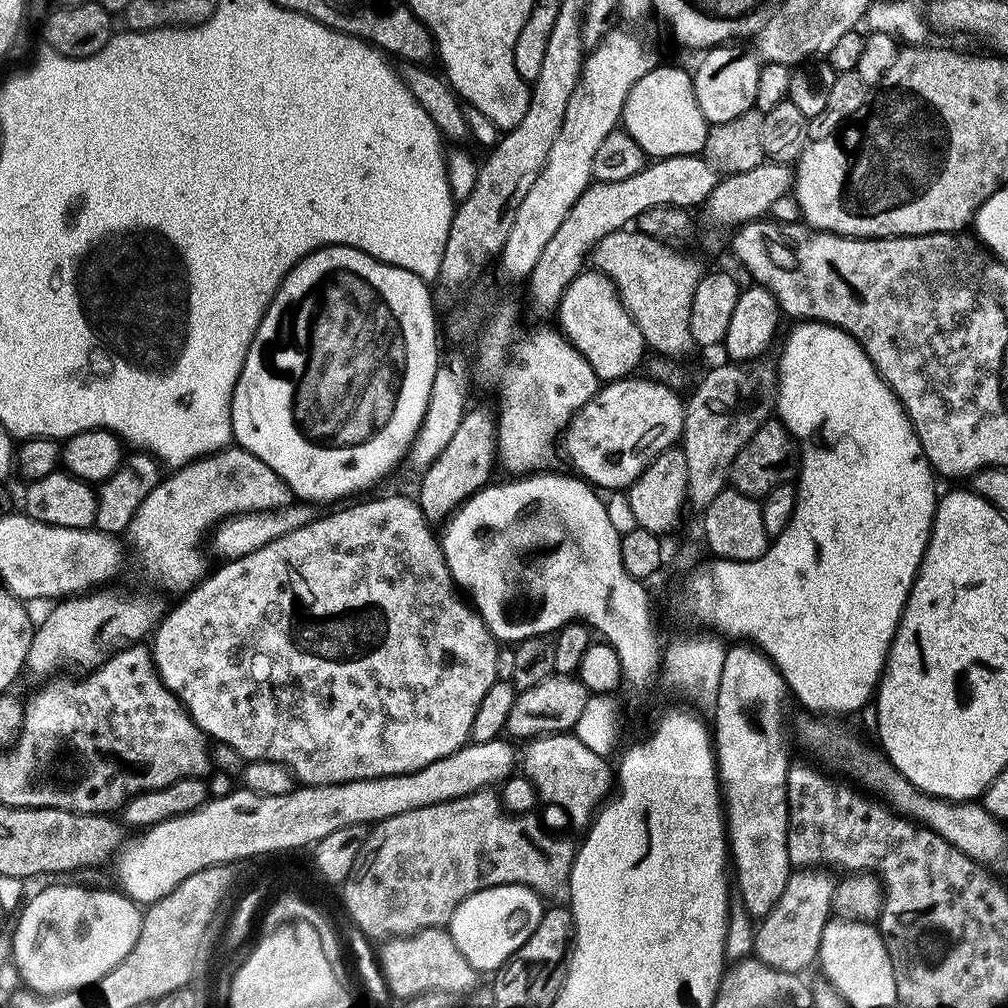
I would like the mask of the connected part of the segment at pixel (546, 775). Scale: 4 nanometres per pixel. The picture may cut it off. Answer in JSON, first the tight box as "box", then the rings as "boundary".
{"box":[522,732,614,830],"boundary":[[[572,732],[538,736],[523,745],[522,768],[541,801],[561,808],[579,830],[587,829],[598,809],[614,788],[614,768],[605,757],[594,754]]]}

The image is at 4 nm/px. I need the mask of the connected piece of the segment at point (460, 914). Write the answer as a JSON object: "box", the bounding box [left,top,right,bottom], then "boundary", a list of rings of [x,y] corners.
{"box":[446,884,546,974],"boundary":[[[517,884],[483,888],[478,894],[470,894],[470,898],[453,910],[452,920],[446,927],[466,962],[474,965],[477,973],[492,974],[519,950],[530,934],[534,934],[546,911],[546,904],[540,900],[543,900],[541,893]]]}

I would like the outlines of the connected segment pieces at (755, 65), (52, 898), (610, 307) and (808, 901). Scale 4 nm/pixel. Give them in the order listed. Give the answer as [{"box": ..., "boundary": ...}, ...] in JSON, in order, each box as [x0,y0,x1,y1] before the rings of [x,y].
[{"box":[692,46,762,125],"boundary":[[[717,46],[707,49],[700,65],[692,72],[694,94],[698,98],[698,110],[707,118],[709,125],[730,122],[738,114],[753,111],[755,95],[758,94],[758,78],[762,60],[755,51],[747,52],[740,46]]]},{"box":[11,884,141,996],"boundary":[[[52,884],[25,899],[15,917],[11,963],[20,971],[23,987],[42,996],[78,992],[96,985],[138,942],[141,905],[123,891]]]},{"box":[558,270,646,382],"boundary":[[[584,270],[565,288],[558,317],[559,331],[590,362],[594,374],[602,382],[622,380],[632,372],[646,353],[646,345],[634,318],[622,306],[614,285],[600,272]]]},{"box":[753,869,837,973],"boundary":[[[795,869],[788,876],[782,897],[761,917],[754,931],[753,955],[764,965],[783,972],[801,973],[819,955],[822,930],[832,914],[837,877],[827,869]]]}]

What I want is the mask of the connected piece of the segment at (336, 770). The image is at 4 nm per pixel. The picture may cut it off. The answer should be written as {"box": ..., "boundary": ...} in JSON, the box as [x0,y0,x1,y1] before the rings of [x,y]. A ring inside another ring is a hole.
{"box":[150,495,500,786],"boundary":[[[411,495],[410,497],[380,496],[377,500],[368,500],[365,504],[356,504],[353,508],[344,508],[341,512],[334,512],[330,516],[324,518],[322,516],[312,520],[306,526],[302,526],[298,530],[290,530],[290,534],[286,534],[242,558],[221,563],[219,565],[221,568],[217,572],[216,569],[209,571],[208,575],[195,588],[191,589],[183,598],[177,599],[180,601],[169,612],[167,610],[163,613],[162,619],[154,629],[150,651],[162,682],[180,699],[184,709],[190,714],[190,718],[202,729],[205,736],[226,746],[234,746],[234,750],[238,750],[238,754],[244,757],[245,761],[269,760],[275,764],[283,764],[293,777],[304,786],[345,784],[355,780],[406,774],[414,770],[422,770],[426,766],[430,766],[430,762],[438,762],[438,758],[446,758],[446,754],[454,754],[459,748],[463,748],[465,744],[469,743],[474,726],[474,714],[478,714],[478,706],[482,706],[482,698],[486,698],[486,690],[490,690],[490,686],[494,686],[494,682],[498,679],[499,672],[496,671],[500,668],[500,652],[496,649],[499,648],[498,641],[490,634],[486,622],[480,617],[480,613],[458,591],[456,581],[453,580],[450,570],[446,566],[446,558],[440,548],[437,533],[434,534],[431,531],[435,532],[430,527],[427,518],[423,516],[420,505]]]}

